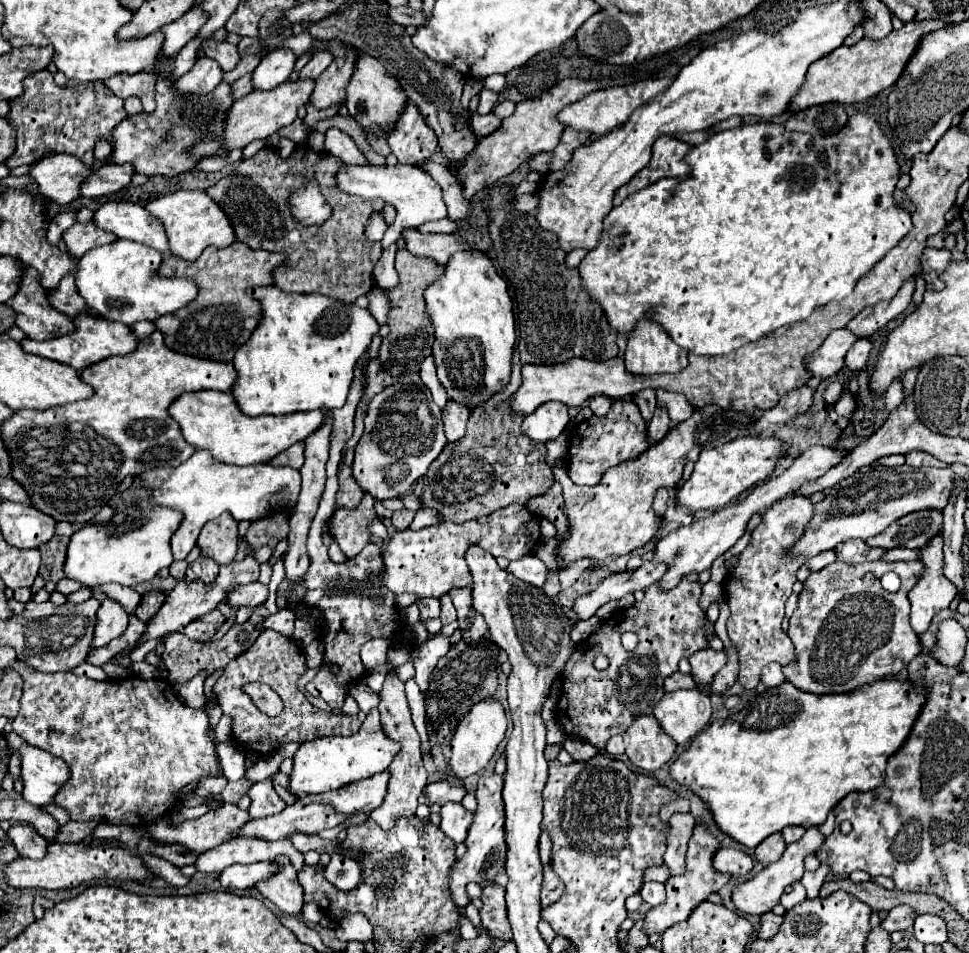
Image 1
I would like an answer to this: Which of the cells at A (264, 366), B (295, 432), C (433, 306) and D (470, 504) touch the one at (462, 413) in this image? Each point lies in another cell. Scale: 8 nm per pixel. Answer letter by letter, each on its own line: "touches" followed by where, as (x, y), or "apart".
A: apart
B: apart
C: touches (460, 403)
D: touches (464, 432)

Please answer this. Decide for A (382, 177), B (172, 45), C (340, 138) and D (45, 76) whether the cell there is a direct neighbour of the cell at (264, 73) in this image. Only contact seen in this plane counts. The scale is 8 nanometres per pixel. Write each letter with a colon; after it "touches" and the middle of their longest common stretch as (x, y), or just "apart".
A: apart
B: apart
C: apart
D: apart

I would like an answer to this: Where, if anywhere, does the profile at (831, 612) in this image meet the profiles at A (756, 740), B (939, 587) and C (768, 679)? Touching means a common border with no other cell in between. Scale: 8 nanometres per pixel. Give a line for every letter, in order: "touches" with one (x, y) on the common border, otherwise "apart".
A: touches (840, 692)
B: touches (909, 599)
C: touches (783, 674)

